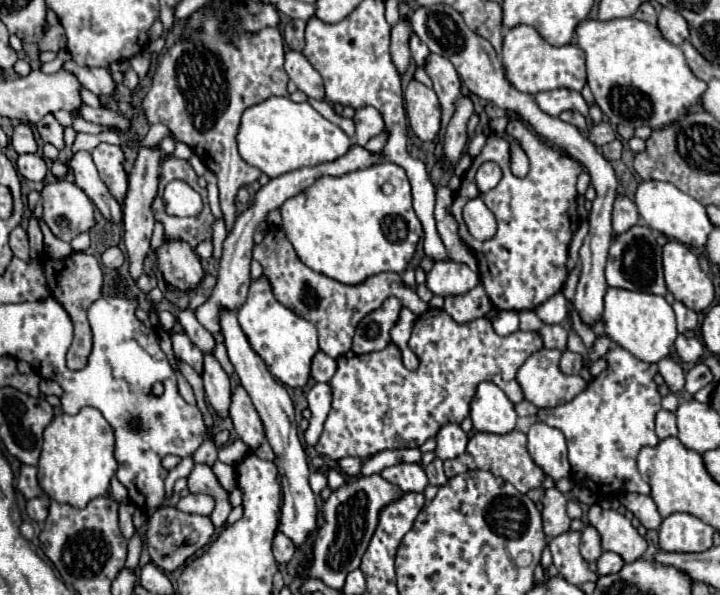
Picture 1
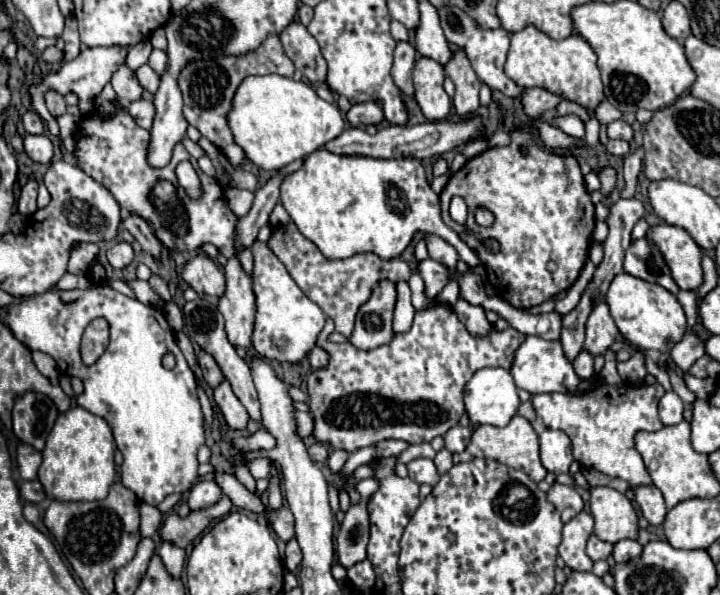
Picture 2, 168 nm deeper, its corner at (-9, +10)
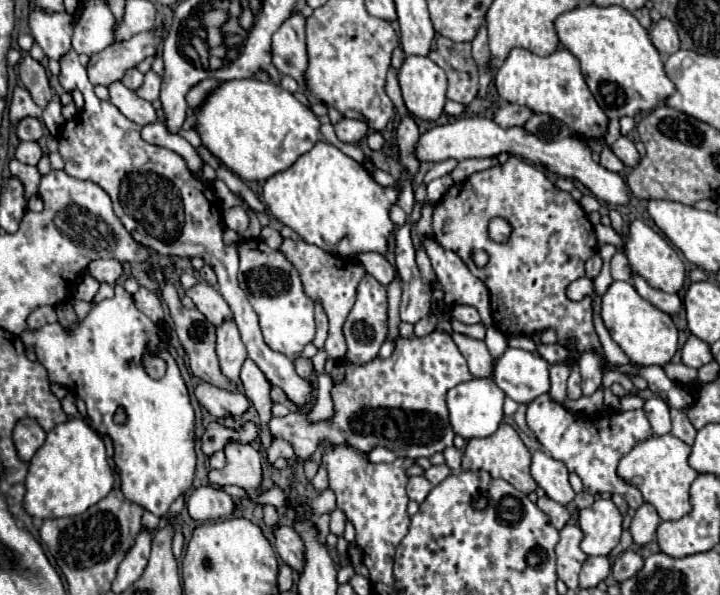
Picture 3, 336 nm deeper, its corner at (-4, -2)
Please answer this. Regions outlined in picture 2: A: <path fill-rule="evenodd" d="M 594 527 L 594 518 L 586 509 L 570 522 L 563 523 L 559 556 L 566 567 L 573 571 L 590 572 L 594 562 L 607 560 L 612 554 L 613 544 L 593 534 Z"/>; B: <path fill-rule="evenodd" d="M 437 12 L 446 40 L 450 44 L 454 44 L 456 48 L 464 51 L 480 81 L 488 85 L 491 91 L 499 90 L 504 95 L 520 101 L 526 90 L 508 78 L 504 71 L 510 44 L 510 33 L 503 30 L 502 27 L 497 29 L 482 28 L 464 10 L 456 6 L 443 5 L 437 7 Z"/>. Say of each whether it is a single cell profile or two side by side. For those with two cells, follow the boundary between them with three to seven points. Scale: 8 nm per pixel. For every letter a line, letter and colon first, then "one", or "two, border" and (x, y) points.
A: two, border (592, 532), (587, 539), (585, 553), (594, 561)
B: one

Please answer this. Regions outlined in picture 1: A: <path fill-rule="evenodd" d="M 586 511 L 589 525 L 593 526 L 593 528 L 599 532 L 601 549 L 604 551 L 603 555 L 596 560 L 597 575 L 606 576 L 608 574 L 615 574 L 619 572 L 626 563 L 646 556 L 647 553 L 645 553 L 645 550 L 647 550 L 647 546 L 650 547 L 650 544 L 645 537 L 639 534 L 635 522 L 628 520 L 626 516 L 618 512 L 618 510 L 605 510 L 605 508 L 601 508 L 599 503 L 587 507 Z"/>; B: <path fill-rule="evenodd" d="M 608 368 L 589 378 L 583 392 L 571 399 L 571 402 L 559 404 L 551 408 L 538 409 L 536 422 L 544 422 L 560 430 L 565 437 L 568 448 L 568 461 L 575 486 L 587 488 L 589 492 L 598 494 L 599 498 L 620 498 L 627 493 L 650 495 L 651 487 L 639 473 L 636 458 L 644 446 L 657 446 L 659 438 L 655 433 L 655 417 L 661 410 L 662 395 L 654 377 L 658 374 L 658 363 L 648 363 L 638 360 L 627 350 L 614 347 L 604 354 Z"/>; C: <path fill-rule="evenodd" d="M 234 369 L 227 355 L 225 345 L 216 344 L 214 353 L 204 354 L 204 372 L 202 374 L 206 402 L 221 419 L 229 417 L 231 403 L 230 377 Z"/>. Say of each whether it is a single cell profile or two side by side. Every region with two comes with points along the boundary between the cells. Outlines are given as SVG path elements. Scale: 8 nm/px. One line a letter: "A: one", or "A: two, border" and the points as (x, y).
A: two, border (604, 551), (614, 551), (625, 563)
B: one
C: two, border (214, 353), (218, 364), (229, 377)

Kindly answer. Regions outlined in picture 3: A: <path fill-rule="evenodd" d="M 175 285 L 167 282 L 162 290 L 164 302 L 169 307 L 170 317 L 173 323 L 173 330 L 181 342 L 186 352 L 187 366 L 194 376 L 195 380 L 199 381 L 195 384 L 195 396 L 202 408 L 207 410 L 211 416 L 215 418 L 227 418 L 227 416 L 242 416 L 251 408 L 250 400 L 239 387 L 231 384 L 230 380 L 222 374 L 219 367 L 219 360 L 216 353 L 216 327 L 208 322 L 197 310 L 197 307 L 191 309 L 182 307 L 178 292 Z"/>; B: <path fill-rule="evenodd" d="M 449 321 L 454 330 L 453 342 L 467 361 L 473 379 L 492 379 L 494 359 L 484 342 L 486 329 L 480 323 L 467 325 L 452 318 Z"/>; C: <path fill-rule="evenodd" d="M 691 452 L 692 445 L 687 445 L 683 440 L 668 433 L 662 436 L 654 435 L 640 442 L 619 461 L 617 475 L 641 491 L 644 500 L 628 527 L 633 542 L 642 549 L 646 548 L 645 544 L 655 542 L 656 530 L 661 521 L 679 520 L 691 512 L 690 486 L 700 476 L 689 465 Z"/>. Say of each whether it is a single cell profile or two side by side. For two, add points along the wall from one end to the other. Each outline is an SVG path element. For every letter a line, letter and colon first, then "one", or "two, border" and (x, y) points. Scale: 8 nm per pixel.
A: two, border (199, 381), (207, 381), (232, 392), (239, 390)
B: two, border (454, 332), (463, 333), (483, 341)
C: two, border (644, 503), (650, 503), (662, 520)

